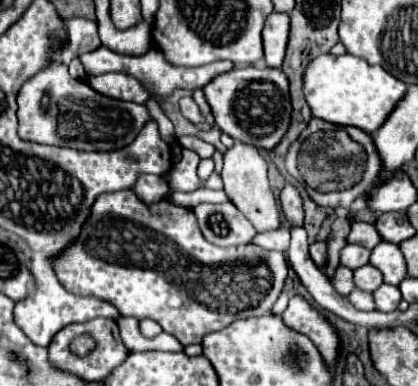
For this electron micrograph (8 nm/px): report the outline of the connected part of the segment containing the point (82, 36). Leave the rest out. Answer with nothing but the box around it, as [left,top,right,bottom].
[17,17,149,151]

